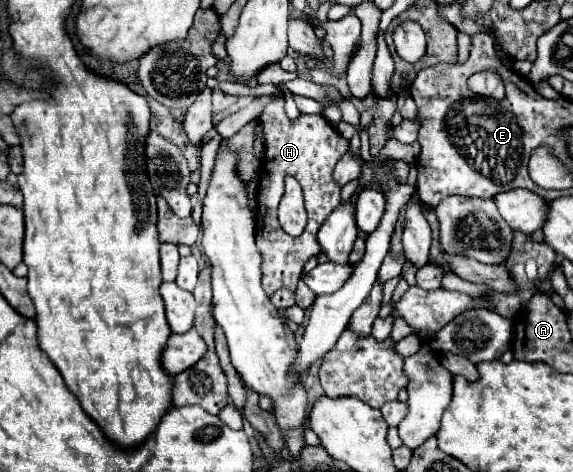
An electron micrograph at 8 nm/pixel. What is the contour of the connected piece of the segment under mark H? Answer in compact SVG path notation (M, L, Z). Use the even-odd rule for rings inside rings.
M274 96L262 114L264 120L264 134L266 134L266 152L260 162L260 186L258 186L258 214L256 214L256 246L260 248L262 256L262 286L268 296L272 296L280 288L296 290L296 284L302 276L302 268L310 256L320 252L316 242L316 232L322 222L332 214L332 210L340 204L338 200L338 184L332 180L332 170L336 162L346 154L348 140L344 140L328 120L318 114L302 114L296 120L288 120L284 112L284 98ZM284 176L294 176L304 192L306 198L306 212L308 224L304 232L294 238L286 234L277 217Z

